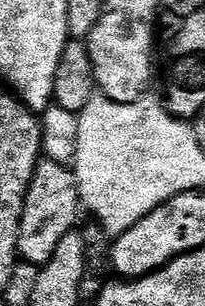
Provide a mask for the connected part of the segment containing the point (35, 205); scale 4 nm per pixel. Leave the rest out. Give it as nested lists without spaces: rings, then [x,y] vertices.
[[[45,157],[38,160],[30,188],[24,201],[20,233],[18,234],[18,253],[24,260],[41,265],[47,263],[56,253],[56,245],[64,241],[69,231],[75,230],[80,204],[78,186],[73,170],[67,164],[57,163]]]

